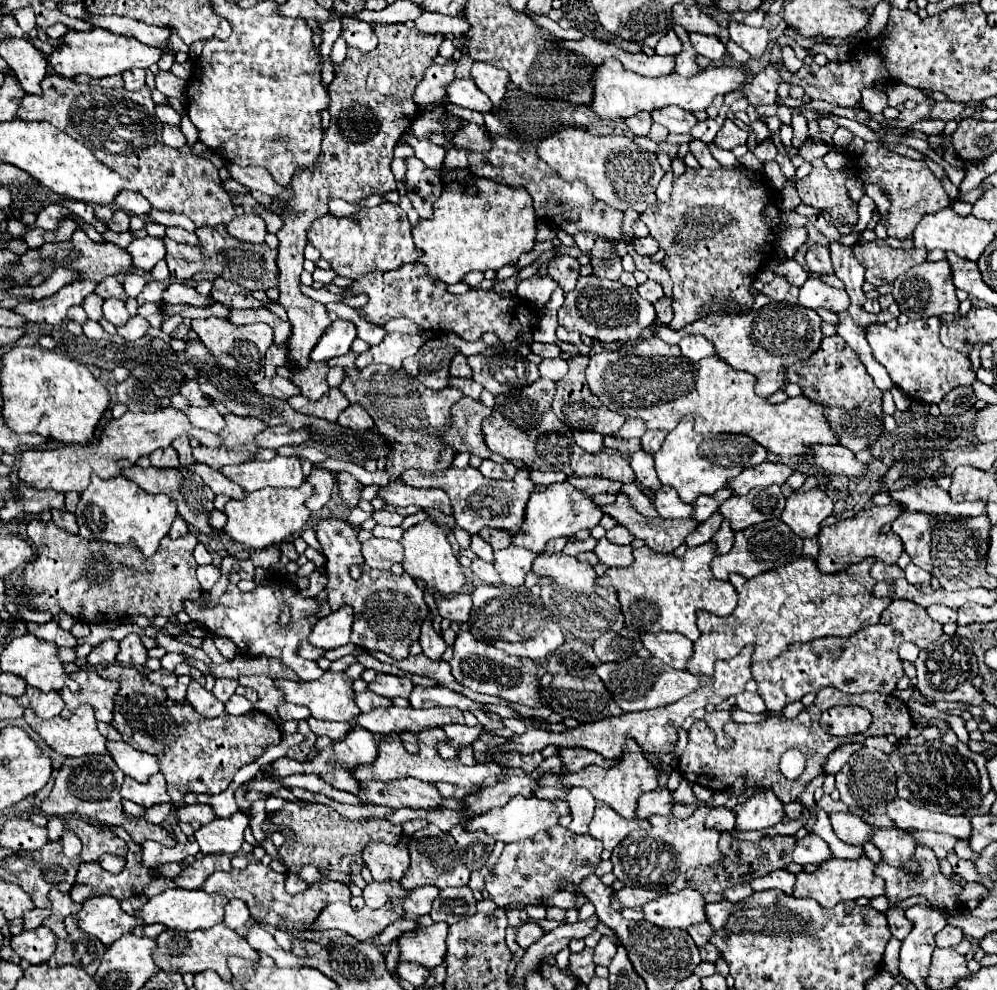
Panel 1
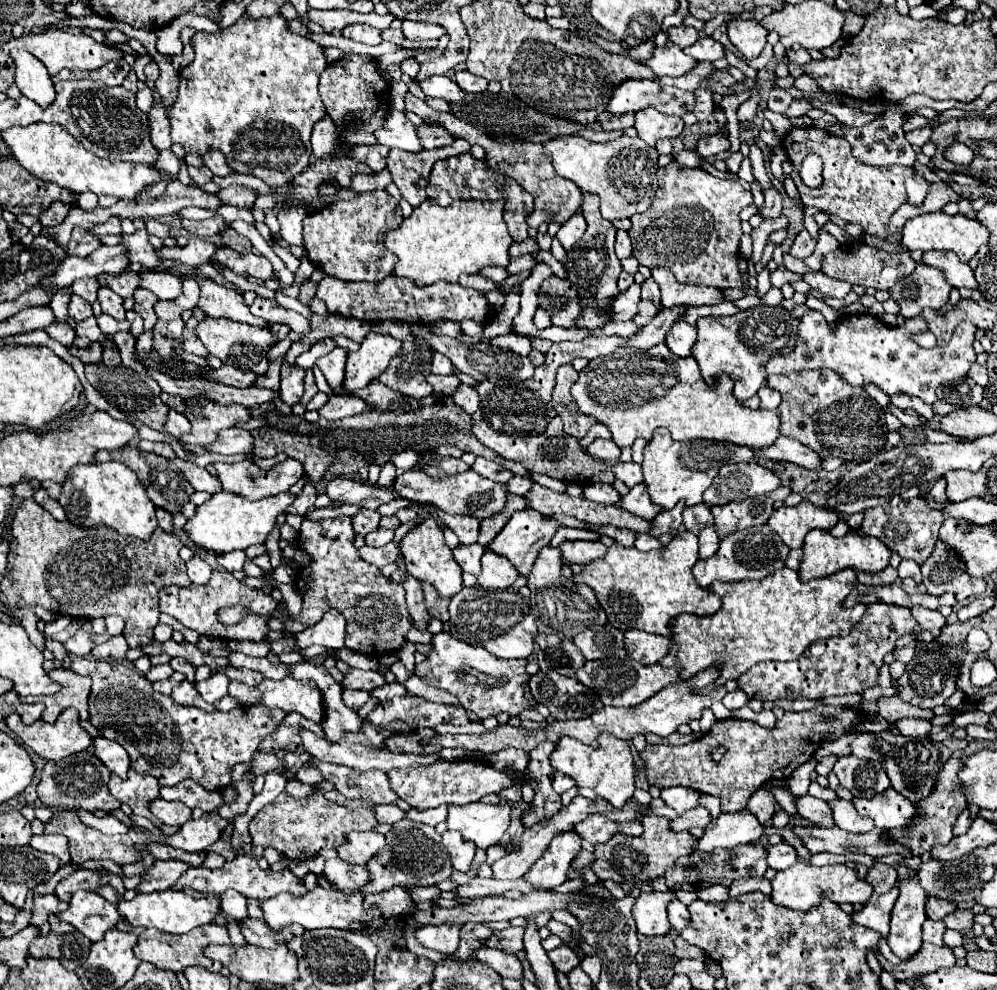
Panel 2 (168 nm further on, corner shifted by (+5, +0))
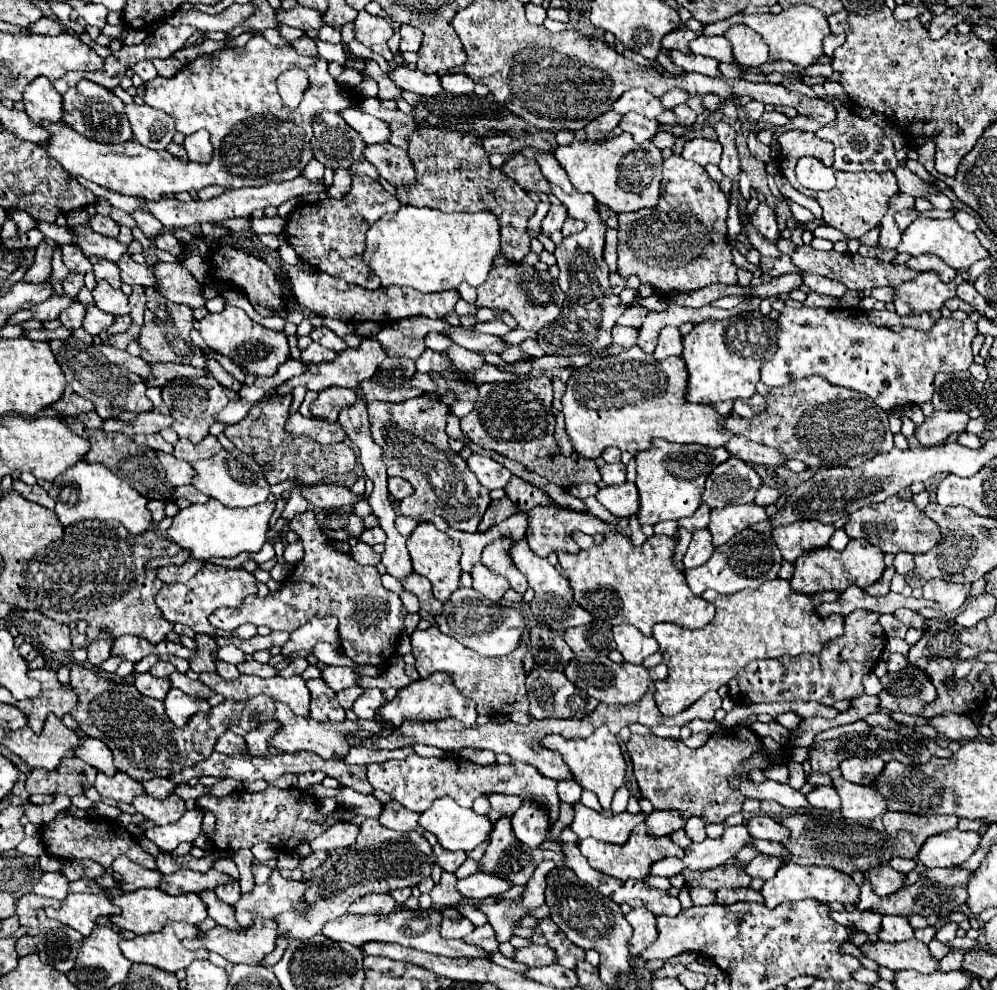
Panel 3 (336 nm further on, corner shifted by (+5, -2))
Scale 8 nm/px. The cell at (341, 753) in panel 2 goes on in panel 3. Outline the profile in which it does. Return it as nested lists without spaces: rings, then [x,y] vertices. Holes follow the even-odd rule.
[[[276,702],[276,714],[274,714],[276,720],[282,722],[282,730],[274,736],[274,740],[270,740],[270,744],[274,748],[278,748],[280,752],[286,752],[286,754],[294,754],[294,752],[304,752],[304,750],[310,750],[326,760],[334,758],[334,756],[340,756],[340,758],[346,758],[346,752],[350,750],[350,742],[348,738],[354,736],[354,724],[356,722],[350,722],[350,720],[344,720],[344,722],[316,722],[312,718],[302,718],[302,716],[296,716],[286,704],[282,702]]]

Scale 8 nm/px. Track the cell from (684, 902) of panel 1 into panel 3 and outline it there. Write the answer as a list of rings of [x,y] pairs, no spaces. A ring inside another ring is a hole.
[[[632,908],[632,912],[626,914],[628,924],[634,928],[634,934],[630,938],[630,952],[632,956],[642,954],[658,936],[656,930],[656,916],[648,908]]]

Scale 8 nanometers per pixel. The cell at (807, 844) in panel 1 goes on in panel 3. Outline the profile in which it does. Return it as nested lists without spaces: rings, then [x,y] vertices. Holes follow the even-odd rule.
[[[758,854],[748,866],[746,872],[752,878],[762,878],[762,880],[770,880],[776,876],[778,868],[782,866],[782,862],[776,856],[768,856],[768,854]]]

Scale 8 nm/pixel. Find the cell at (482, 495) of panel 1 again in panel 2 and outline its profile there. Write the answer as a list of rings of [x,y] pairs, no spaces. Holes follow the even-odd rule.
[[[474,470],[456,474],[456,476],[442,476],[442,478],[430,478],[422,472],[404,472],[396,476],[394,480],[394,492],[400,498],[420,502],[420,504],[434,504],[442,508],[448,514],[474,514],[478,520],[480,518],[490,518],[490,514],[498,514],[502,506],[506,504],[506,486],[490,482],[476,474]]]

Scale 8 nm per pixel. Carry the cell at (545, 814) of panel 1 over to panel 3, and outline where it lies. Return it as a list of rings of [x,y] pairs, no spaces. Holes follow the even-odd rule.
[[[448,796],[434,800],[432,808],[420,814],[418,824],[434,832],[446,850],[470,852],[486,842],[492,832],[492,822],[484,814],[474,814],[472,808],[462,808]]]

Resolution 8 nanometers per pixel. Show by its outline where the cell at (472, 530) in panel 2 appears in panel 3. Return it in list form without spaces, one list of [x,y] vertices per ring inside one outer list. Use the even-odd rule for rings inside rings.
[[[410,398],[400,404],[390,404],[390,402],[370,402],[368,404],[368,416],[370,416],[370,426],[372,426],[372,438],[382,446],[384,454],[384,464],[388,466],[388,476],[400,476],[406,478],[414,486],[414,494],[402,500],[400,512],[402,516],[422,516],[426,512],[432,512],[436,516],[446,518],[450,528],[456,528],[460,532],[476,532],[478,524],[488,508],[490,492],[478,484],[478,478],[470,472],[468,464],[460,458],[460,454],[454,454],[448,446],[448,436],[444,432],[446,428],[446,414],[450,408],[442,404],[440,400],[426,400],[426,398]]]

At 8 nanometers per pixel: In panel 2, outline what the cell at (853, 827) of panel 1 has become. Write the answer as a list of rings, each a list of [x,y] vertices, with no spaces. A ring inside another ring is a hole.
[[[810,794],[798,796],[794,798],[796,802],[796,814],[808,822],[814,822],[816,826],[832,826],[832,814],[830,814],[830,806],[826,806],[824,800],[818,800]]]

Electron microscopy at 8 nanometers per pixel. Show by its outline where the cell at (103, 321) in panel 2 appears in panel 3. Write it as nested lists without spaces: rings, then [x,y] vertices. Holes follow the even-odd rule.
[[[94,306],[94,308],[86,310],[86,318],[84,318],[82,328],[94,336],[94,334],[100,334],[100,332],[108,330],[112,324],[114,324],[114,316],[106,314],[106,312],[102,312]]]

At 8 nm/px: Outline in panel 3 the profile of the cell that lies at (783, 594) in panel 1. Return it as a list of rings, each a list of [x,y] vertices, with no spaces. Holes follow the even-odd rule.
[[[776,578],[768,580],[760,588],[746,588],[746,592],[736,592],[730,596],[720,596],[714,590],[706,590],[702,594],[704,600],[712,602],[716,606],[716,618],[700,628],[700,630],[688,630],[688,628],[676,628],[670,622],[660,622],[654,626],[654,638],[660,644],[660,650],[656,656],[648,658],[644,662],[646,668],[656,666],[664,662],[668,666],[668,678],[656,684],[656,704],[666,716],[674,716],[682,710],[686,710],[690,704],[694,704],[698,698],[702,698],[708,690],[718,690],[720,686],[726,686],[732,676],[736,676],[748,662],[758,658],[780,658],[784,654],[798,656],[798,654],[816,654],[824,648],[824,644],[832,638],[838,638],[844,632],[844,616],[830,616],[820,618],[816,608],[822,602],[834,602],[838,600],[840,592],[820,592],[814,596],[798,594],[790,588],[788,580]]]

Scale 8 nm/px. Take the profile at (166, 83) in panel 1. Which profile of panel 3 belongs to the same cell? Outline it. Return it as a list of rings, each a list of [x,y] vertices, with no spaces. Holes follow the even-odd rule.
[[[142,60],[142,62],[134,64],[132,70],[134,70],[134,74],[138,74],[144,82],[150,82],[154,76],[158,76],[158,72],[156,72],[156,68],[154,68],[154,64],[152,64],[150,60]]]

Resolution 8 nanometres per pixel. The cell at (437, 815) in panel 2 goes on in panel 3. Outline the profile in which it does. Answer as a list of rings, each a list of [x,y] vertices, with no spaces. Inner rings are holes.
[[[396,800],[388,802],[384,806],[384,812],[380,816],[380,824],[392,830],[418,830],[418,816],[416,812],[410,812],[408,808],[404,808],[402,804],[398,804]]]

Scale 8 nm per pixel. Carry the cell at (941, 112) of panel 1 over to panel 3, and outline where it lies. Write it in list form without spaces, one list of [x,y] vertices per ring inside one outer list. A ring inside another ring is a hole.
[[[838,100],[830,102],[836,106],[838,110],[838,118],[834,126],[822,126],[816,134],[824,140],[830,140],[836,146],[836,154],[834,154],[834,168],[836,170],[846,170],[846,172],[888,172],[888,170],[896,170],[898,168],[898,158],[896,158],[896,148],[894,142],[884,134],[884,130],[880,126],[876,126],[870,120],[860,118],[858,114],[854,114],[852,110],[844,108]]]

